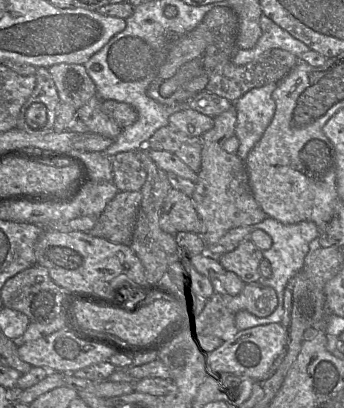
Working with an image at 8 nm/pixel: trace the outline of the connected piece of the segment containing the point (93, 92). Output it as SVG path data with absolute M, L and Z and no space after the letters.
M60 63L47 69L55 83L60 101L71 104L75 109L98 96L95 83L83 64Z

